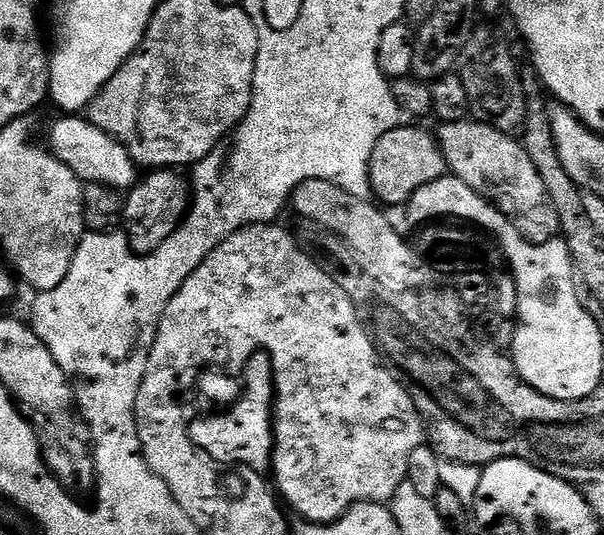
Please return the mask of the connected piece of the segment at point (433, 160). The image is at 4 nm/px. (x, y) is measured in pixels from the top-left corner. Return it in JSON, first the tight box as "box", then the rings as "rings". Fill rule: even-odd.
{"box":[370,125,447,205],"rings":[[[403,125],[384,133],[380,141],[376,141],[376,149],[372,149],[370,158],[370,190],[379,204],[405,205],[416,189],[443,178],[447,171],[446,158],[438,147],[437,138],[418,127]]]}

